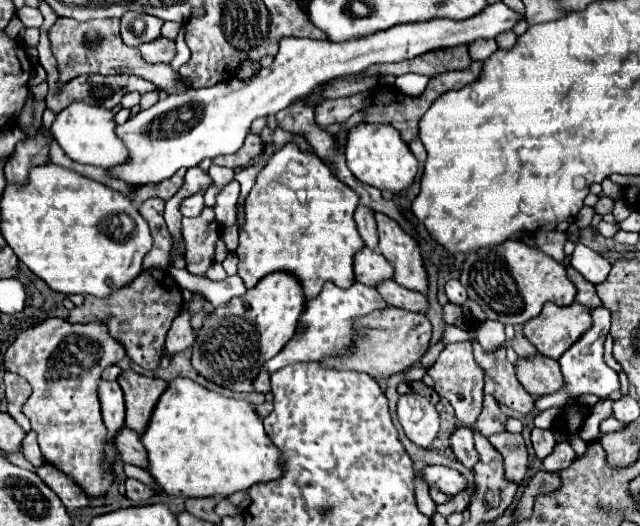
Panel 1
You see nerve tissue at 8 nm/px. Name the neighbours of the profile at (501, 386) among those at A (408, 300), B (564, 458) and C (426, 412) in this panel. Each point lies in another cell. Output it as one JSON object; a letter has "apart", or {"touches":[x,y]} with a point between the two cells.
{"A":"apart","B":"apart","C":"apart"}

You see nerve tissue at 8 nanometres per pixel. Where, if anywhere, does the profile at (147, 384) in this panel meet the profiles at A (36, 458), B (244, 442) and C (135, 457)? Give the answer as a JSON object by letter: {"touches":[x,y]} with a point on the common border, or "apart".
{"A":"apart","B":{"touches":[154,409]},"C":{"touches":[133,430]}}

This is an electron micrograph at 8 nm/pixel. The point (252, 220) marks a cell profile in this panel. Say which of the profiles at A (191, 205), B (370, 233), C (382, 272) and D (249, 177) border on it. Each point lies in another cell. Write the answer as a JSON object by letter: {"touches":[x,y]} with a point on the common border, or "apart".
{"A":"apart","B":{"touches":[356,226]},"C":{"touches":[352,263]},"D":{"touches":[252,187]}}

